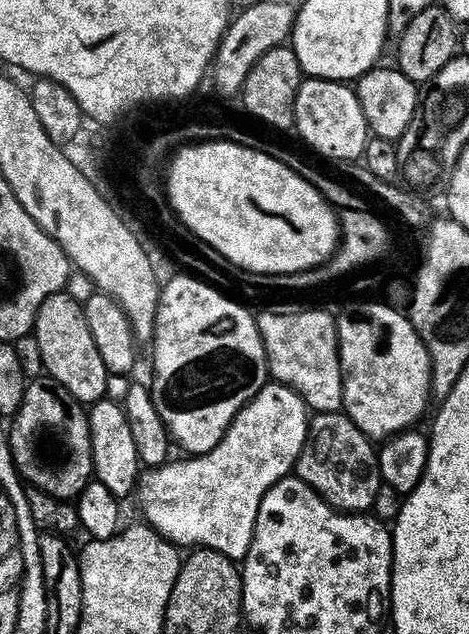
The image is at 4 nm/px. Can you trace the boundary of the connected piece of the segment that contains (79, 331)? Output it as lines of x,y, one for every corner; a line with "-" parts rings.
68,291
55,294
43,302
37,315
37,348
41,351
41,360
52,379
59,381
63,387
83,406
98,404
107,397
107,382
110,372
91,338
91,326
87,326
84,303
69,296

